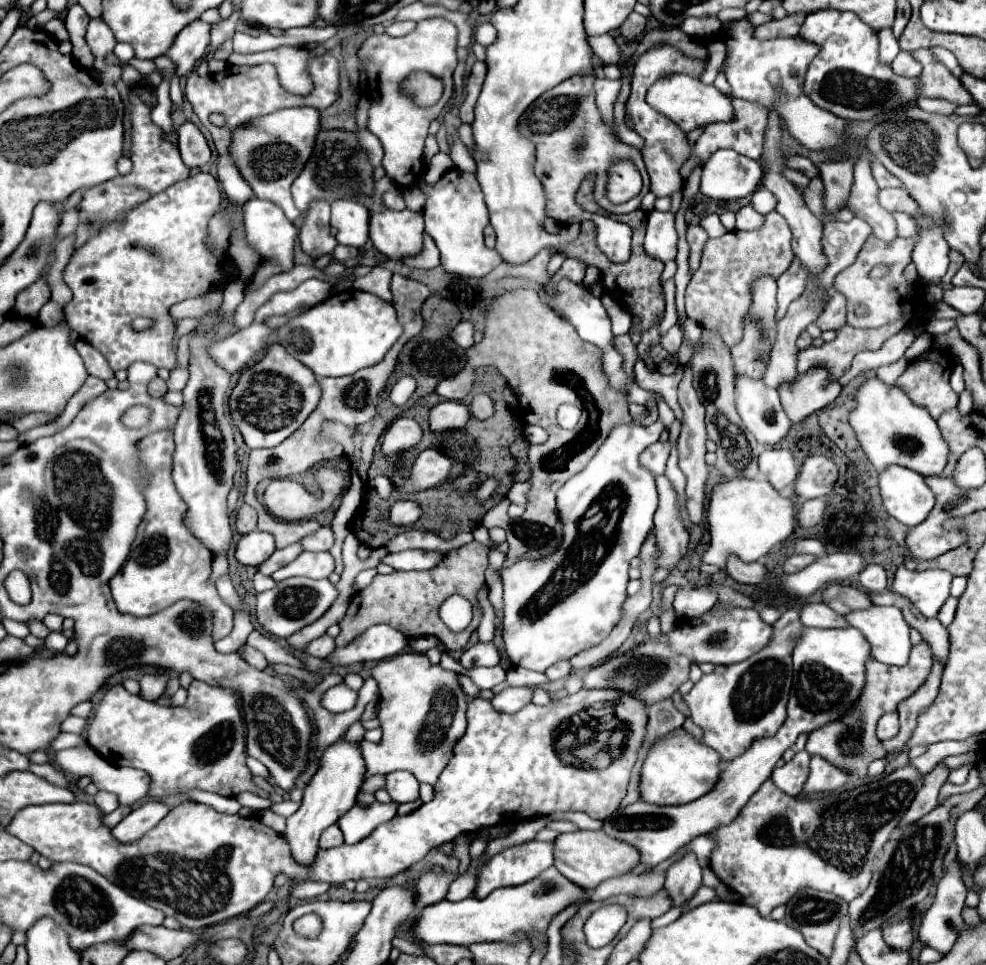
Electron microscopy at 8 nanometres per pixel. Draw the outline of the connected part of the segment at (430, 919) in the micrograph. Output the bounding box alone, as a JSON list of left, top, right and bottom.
[406,867,586,947]

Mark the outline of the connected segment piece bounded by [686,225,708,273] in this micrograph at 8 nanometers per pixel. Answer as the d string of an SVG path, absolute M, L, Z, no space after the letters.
M690 225L690 227L688 227L688 231L686 231L686 241L688 241L688 245L690 245L688 263L690 263L690 271L692 271L692 273L694 273L694 271L698 269L698 265L700 265L700 253L702 253L702 247L704 247L706 239L708 239L708 235L706 235L706 231L704 231L702 227L698 227L698 225Z

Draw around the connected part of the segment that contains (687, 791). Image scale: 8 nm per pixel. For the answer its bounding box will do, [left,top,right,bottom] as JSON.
[640,729,720,805]

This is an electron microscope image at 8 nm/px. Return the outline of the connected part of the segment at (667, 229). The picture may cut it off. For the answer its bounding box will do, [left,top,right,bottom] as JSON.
[644,209,678,263]

